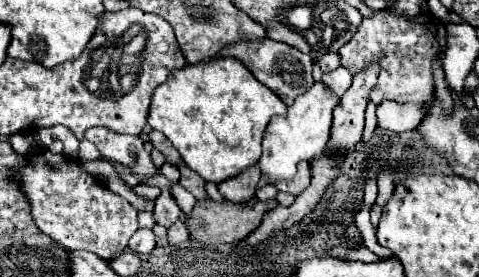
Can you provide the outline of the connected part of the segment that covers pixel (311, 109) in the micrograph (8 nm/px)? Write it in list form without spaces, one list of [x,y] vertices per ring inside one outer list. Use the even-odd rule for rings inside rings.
[[[315,82],[311,90],[295,98],[295,104],[287,110],[285,116],[271,118],[263,136],[263,154],[259,160],[259,168],[263,174],[267,174],[271,184],[293,178],[297,172],[297,162],[323,156],[329,142],[333,108],[337,106],[337,102],[339,102],[337,94],[327,90],[323,82]]]

